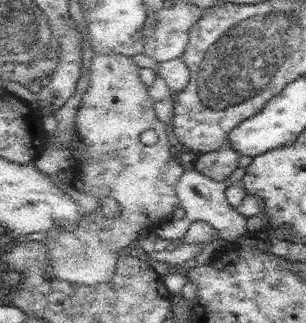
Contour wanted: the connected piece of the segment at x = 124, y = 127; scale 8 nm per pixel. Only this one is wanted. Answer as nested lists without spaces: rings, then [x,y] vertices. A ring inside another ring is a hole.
[[[107,53],[107,55],[94,55],[92,60],[92,79],[90,87],[86,92],[78,116],[78,127],[81,141],[88,150],[89,160],[83,164],[81,160],[76,161],[76,173],[86,181],[84,191],[95,198],[114,197],[121,203],[121,214],[118,217],[104,215],[101,208],[97,208],[91,214],[84,214],[79,226],[74,230],[57,230],[50,233],[42,242],[50,252],[50,261],[47,272],[54,279],[72,281],[78,284],[98,286],[112,281],[118,272],[120,256],[123,251],[140,239],[140,231],[144,229],[157,233],[165,219],[174,216],[176,209],[182,206],[181,197],[177,190],[182,176],[187,170],[176,157],[172,157],[172,145],[174,138],[170,128],[162,119],[158,119],[155,101],[150,95],[149,85],[142,79],[141,69],[136,63],[136,56],[118,55],[118,53]],[[146,131],[156,131],[159,140],[154,145],[144,143]]]

